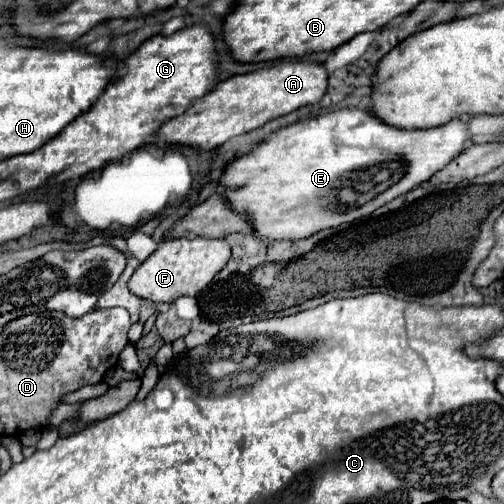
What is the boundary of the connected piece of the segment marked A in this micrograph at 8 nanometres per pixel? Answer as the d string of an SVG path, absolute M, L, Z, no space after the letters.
M279 62L267 68L259 68L249 74L239 74L219 82L207 96L193 100L191 108L175 120L167 120L159 132L155 132L157 146L189 146L195 150L211 150L225 144L229 138L251 132L265 122L285 116L305 104L315 104L327 92L327 72L321 64L309 62Z

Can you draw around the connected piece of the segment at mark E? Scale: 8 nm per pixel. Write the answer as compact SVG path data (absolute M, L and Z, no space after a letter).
M343 108L271 132L251 152L229 162L219 184L225 188L223 196L227 196L227 204L235 212L251 216L257 240L303 240L315 232L365 218L393 198L427 182L465 150L469 136L463 120L451 120L445 126L429 130L399 130L383 124L367 110Z

